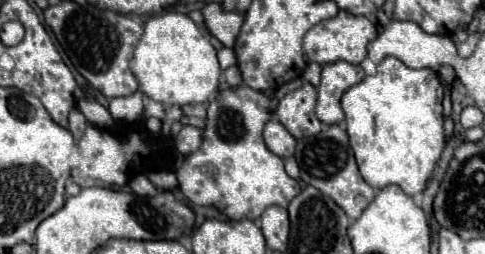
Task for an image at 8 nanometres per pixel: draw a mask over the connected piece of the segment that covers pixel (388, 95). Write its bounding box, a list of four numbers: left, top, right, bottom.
[342,58,444,196]

